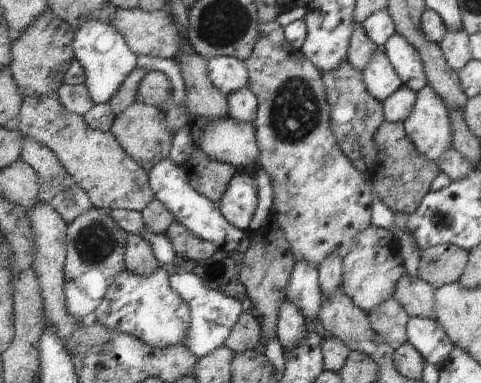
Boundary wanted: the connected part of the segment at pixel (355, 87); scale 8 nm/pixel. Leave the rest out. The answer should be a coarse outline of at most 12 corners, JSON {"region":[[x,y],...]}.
{"region":[[347,60],[323,72],[339,150],[363,174],[375,168],[384,122],[362,72]]}

